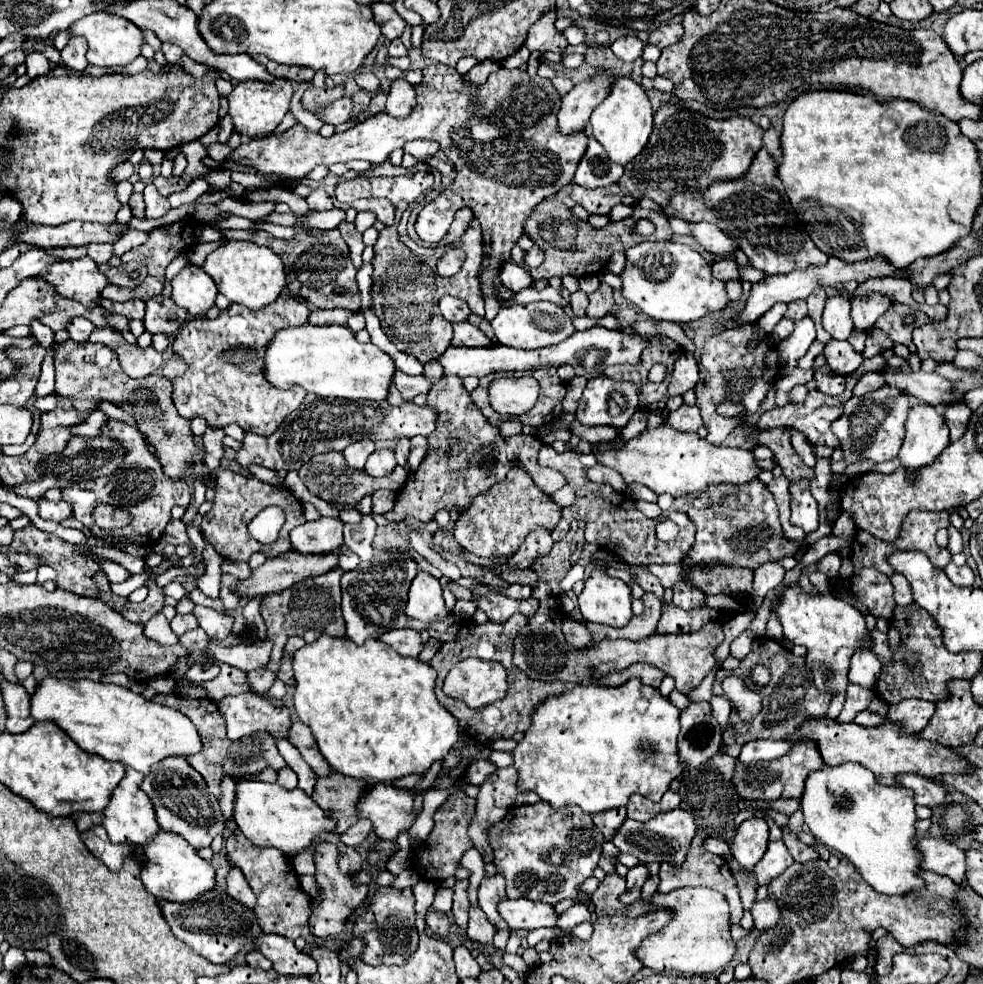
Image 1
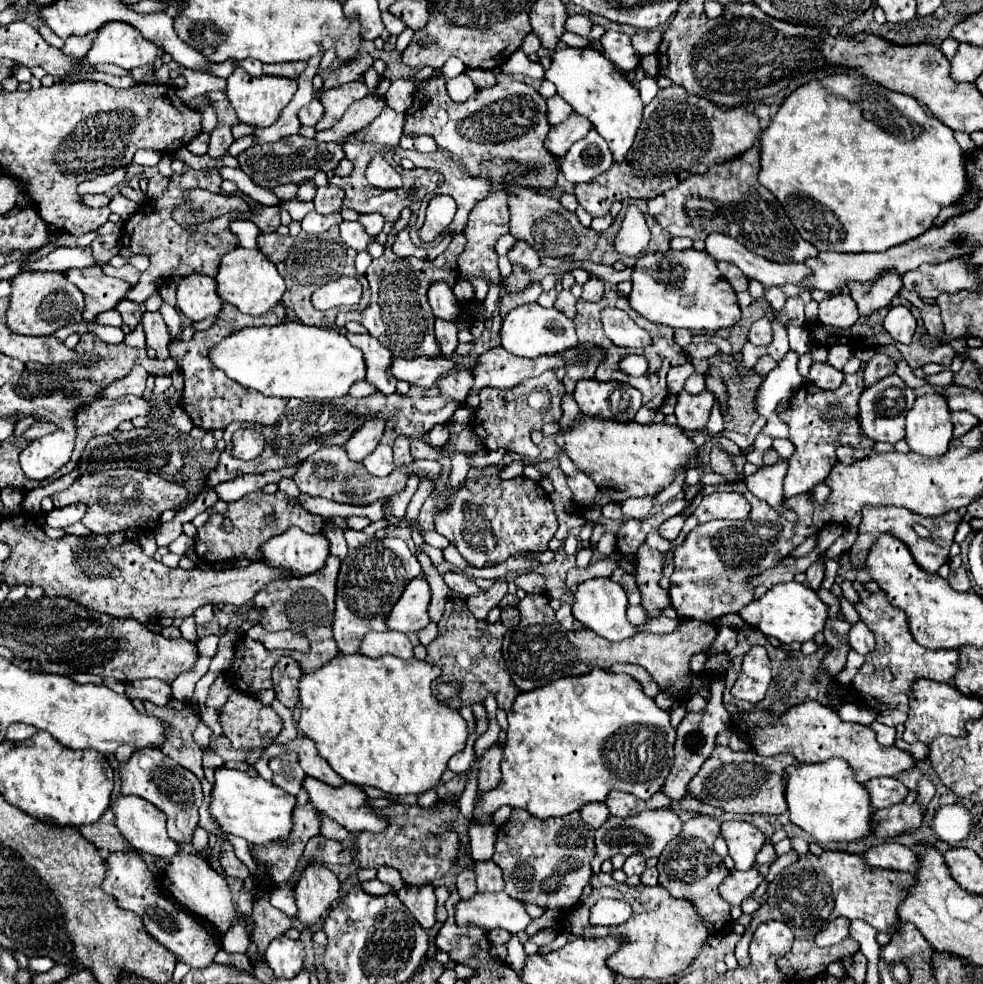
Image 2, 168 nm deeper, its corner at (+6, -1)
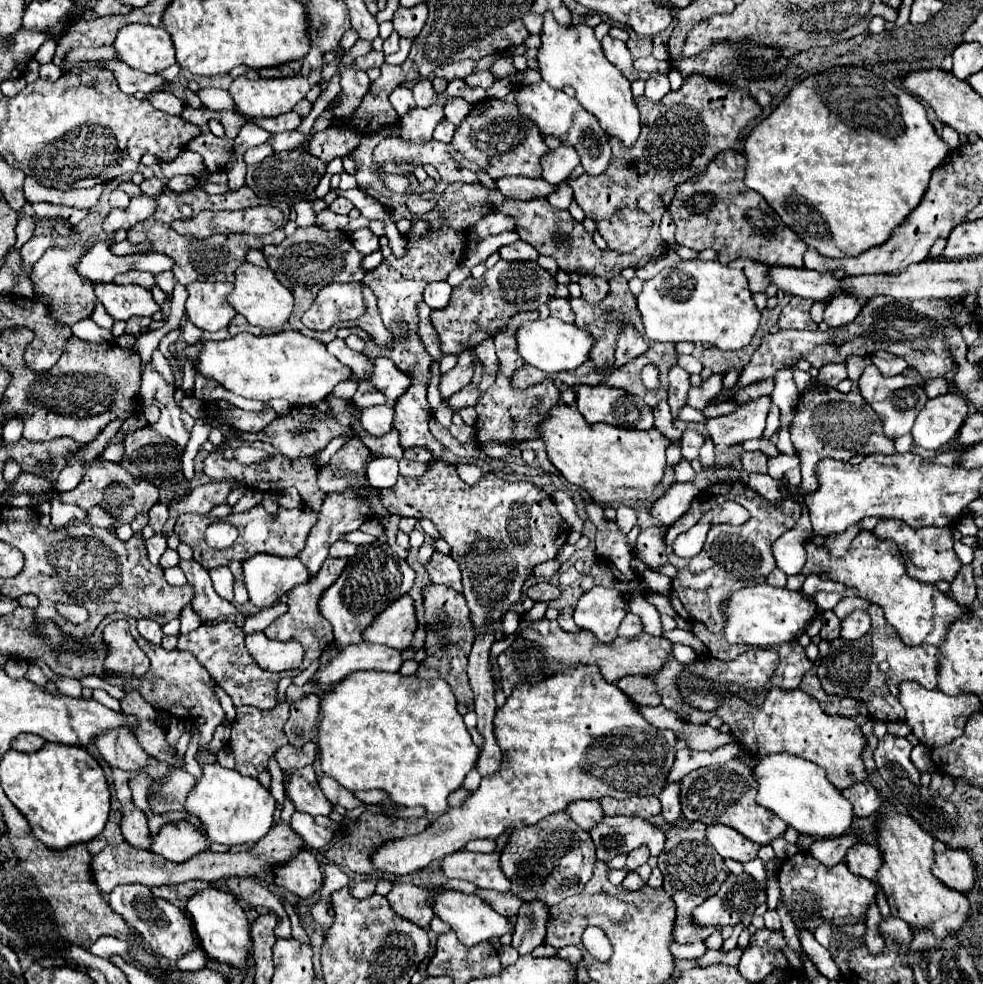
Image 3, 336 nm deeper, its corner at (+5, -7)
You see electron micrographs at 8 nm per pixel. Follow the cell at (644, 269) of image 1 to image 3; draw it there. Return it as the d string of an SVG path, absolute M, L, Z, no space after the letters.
M701 259L679 261L673 267L665 267L663 275L645 281L637 305L647 339L709 343L723 351L735 351L749 345L761 317L743 273L721 265L719 261Z

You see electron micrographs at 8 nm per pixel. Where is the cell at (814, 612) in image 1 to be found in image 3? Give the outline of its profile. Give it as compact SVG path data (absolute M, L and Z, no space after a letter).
M767 583L733 593L731 599L725 603L725 609L727 609L725 639L729 643L759 645L759 647L789 643L803 627L813 623L819 615L819 607L803 591L791 591L787 587L771 587Z

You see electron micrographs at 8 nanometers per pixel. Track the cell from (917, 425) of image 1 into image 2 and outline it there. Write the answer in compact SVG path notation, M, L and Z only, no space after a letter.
M920 395L906 415L906 441L924 457L944 455L952 439L952 419L944 395Z

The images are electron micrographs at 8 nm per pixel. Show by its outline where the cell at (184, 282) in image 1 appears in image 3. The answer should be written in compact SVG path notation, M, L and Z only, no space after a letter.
M195 281L187 285L189 293L185 301L187 319L203 331L225 329L229 321L237 315L235 309L227 303L229 291L231 291L229 283Z

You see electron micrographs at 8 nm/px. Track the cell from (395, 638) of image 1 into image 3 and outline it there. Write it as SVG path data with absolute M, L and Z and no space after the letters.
M361 641L359 645L351 645L347 649L341 649L339 655L323 669L315 673L315 679L323 689L329 689L331 683L341 681L347 677L347 673L353 671L399 671L403 665L401 651L391 649L387 645L375 645Z

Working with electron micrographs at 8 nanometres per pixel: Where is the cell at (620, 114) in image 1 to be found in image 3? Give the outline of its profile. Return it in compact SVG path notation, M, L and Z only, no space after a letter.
M545 13L543 33L541 33L541 49L539 49L539 73L545 83L553 89L573 87L575 99L581 103L585 111L589 111L601 125L601 129L609 135L619 139L625 147L631 147L641 131L639 125L639 109L631 95L629 79L615 69L603 55L601 43L595 39L593 29L585 23L571 23L569 27L559 27L559 23Z

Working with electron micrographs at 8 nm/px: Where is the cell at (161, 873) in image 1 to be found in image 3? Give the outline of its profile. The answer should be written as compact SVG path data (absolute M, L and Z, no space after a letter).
M207 887L201 891L195 891L187 905L185 905L187 913L193 917L195 929L199 931L199 943L201 949L215 961L223 961L223 963L231 963L235 967L245 967L245 959L251 947L251 937L249 937L249 919L245 909L237 903L237 899L217 887Z

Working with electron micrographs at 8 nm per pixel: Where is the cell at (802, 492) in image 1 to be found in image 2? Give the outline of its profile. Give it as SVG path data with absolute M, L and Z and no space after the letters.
M862 369L854 375L846 375L842 385L834 391L824 391L814 387L814 383L802 385L790 401L788 411L780 415L780 419L788 425L788 439L794 443L796 451L788 460L788 472L784 479L784 497L794 497L800 493L808 493L814 485L822 483L830 469L836 463L836 449L840 445L852 445L858 449L872 449L874 441L862 435L858 427L858 399L864 391Z

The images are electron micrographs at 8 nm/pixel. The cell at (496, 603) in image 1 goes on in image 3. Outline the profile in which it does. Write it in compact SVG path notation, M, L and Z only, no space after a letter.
M435 551L431 565L427 565L425 569L427 569L433 583L439 583L439 585L455 589L457 593L463 593L461 571L459 571L459 567L451 555L443 555L443 553Z

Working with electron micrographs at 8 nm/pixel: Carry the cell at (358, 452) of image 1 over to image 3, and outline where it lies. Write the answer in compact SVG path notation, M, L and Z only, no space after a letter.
M377 405L377 407L367 407L361 411L361 427L365 429L367 435L371 437L381 437L389 433L391 423L393 423L393 407L389 405Z

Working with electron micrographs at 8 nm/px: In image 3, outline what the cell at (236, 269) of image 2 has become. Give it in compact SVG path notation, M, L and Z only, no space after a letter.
M247 261L243 265L239 265L235 271L235 283L233 283L233 291L229 293L229 303L251 325L257 325L265 331L273 331L273 329L283 327L293 311L293 295L285 285L281 285L277 281L275 273L271 273L269 267L263 269L263 267L251 265Z

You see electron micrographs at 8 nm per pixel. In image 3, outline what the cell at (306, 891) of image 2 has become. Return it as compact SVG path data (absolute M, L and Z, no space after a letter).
M303 849L283 867L275 867L275 885L285 887L301 899L311 899L323 885L323 873L315 855Z

